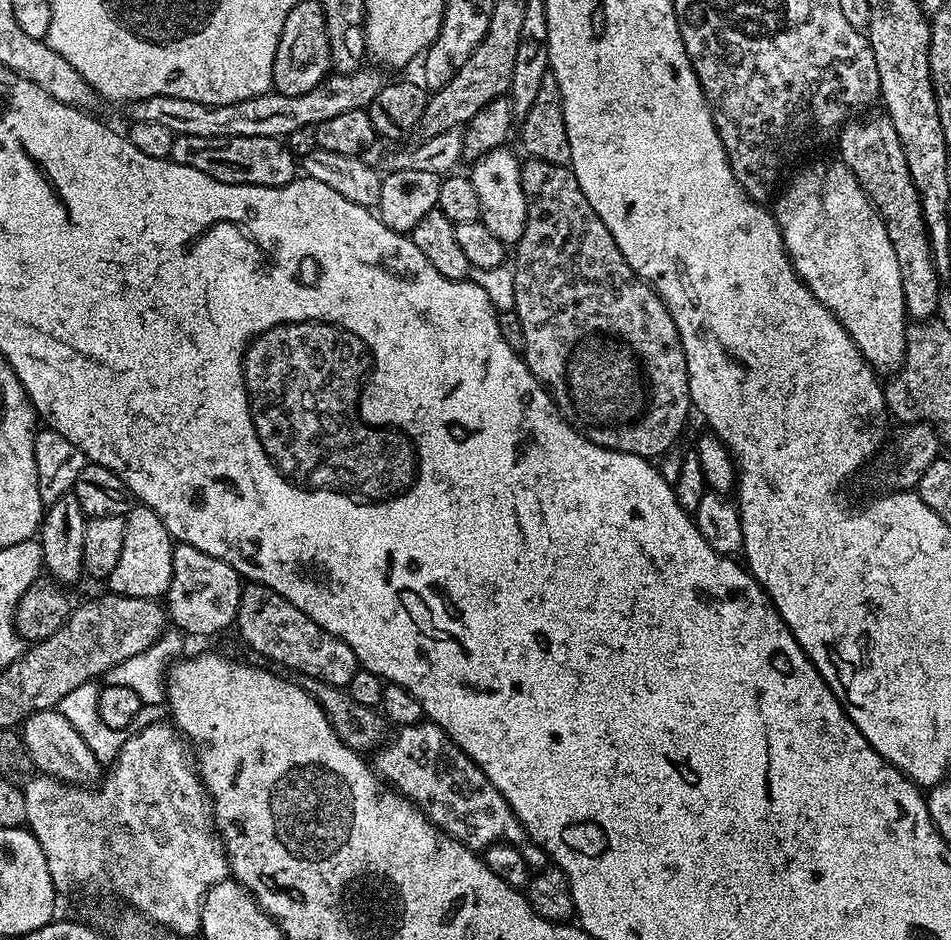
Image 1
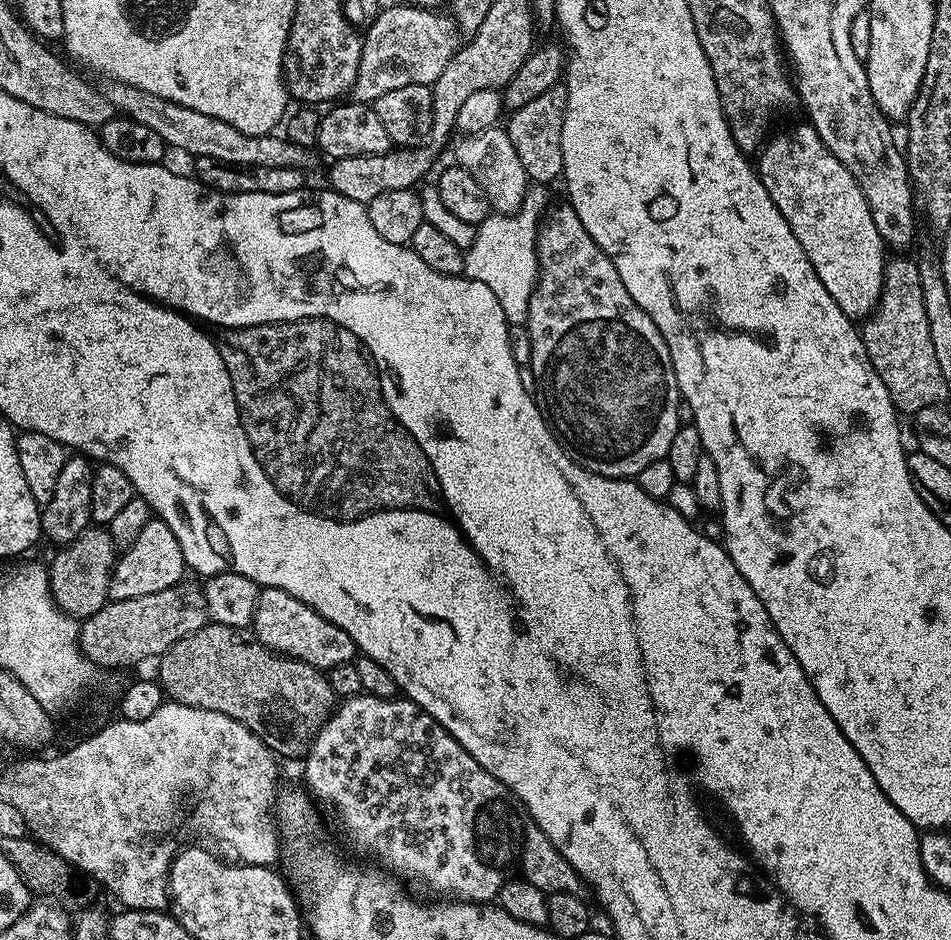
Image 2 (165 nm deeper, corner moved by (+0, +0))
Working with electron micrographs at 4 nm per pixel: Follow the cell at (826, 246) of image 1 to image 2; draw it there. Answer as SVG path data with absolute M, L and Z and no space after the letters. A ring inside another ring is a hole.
M801 122L793 132L775 136L763 145L759 153L760 181L766 186L770 198L774 198L790 230L794 230L794 238L802 242L802 250L806 250L806 258L810 258L814 274L822 278L822 286L830 290L834 302L838 302L838 306L842 306L842 310L853 321L860 322L871 317L882 294L886 245L878 234L878 226L874 226L874 218L870 218L870 206L866 202L866 194L862 194L862 186L858 186L854 174L850 174L850 170L846 170L846 166L842 166L842 162L838 162L834 154L830 154L811 124Z

